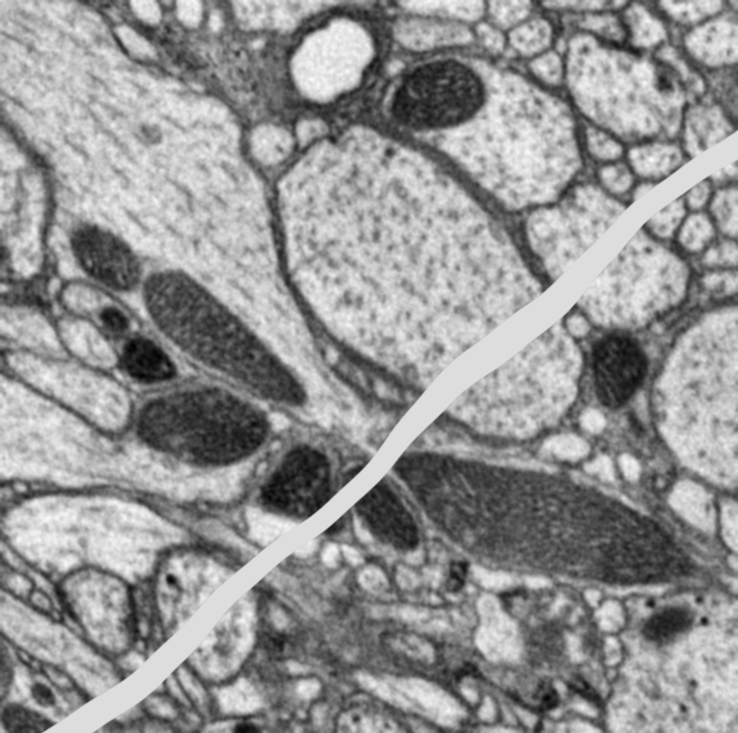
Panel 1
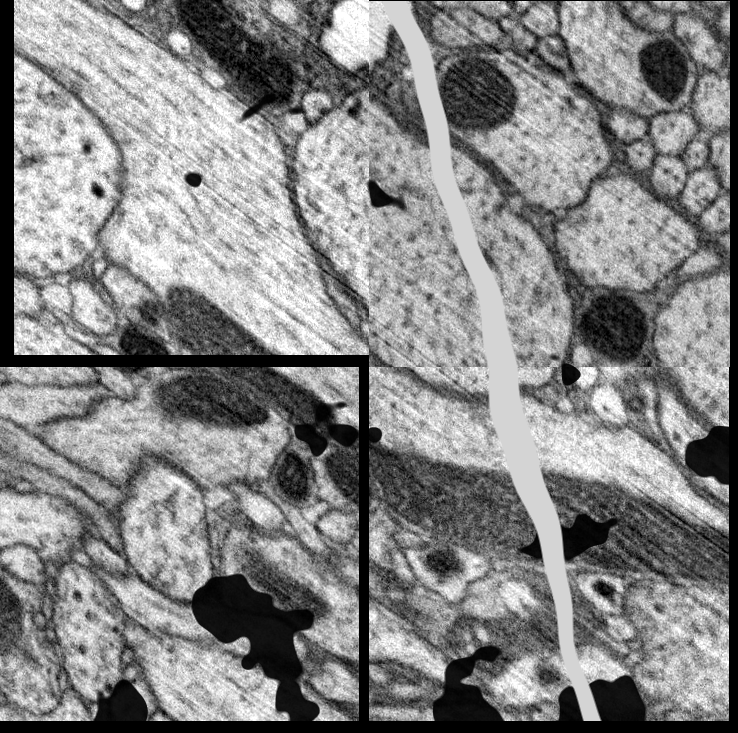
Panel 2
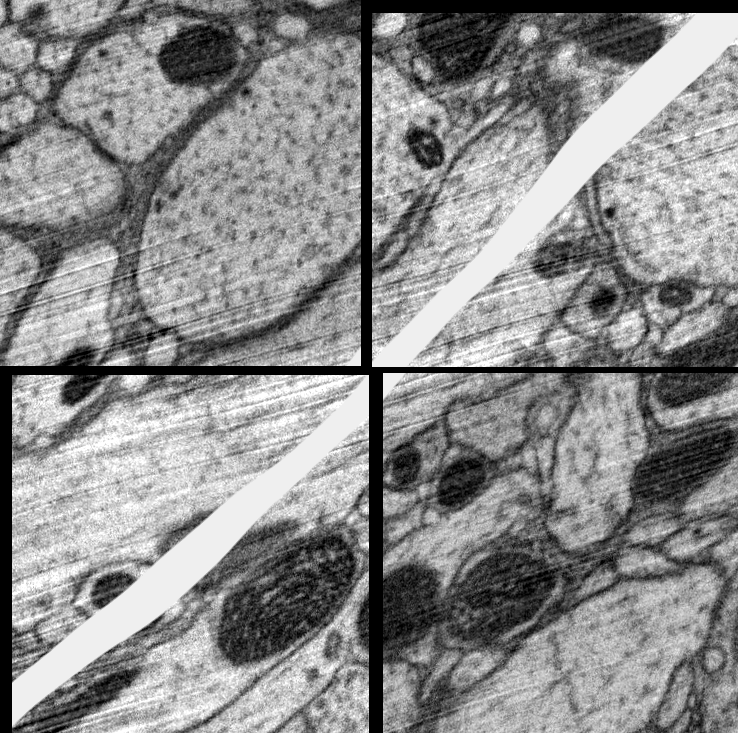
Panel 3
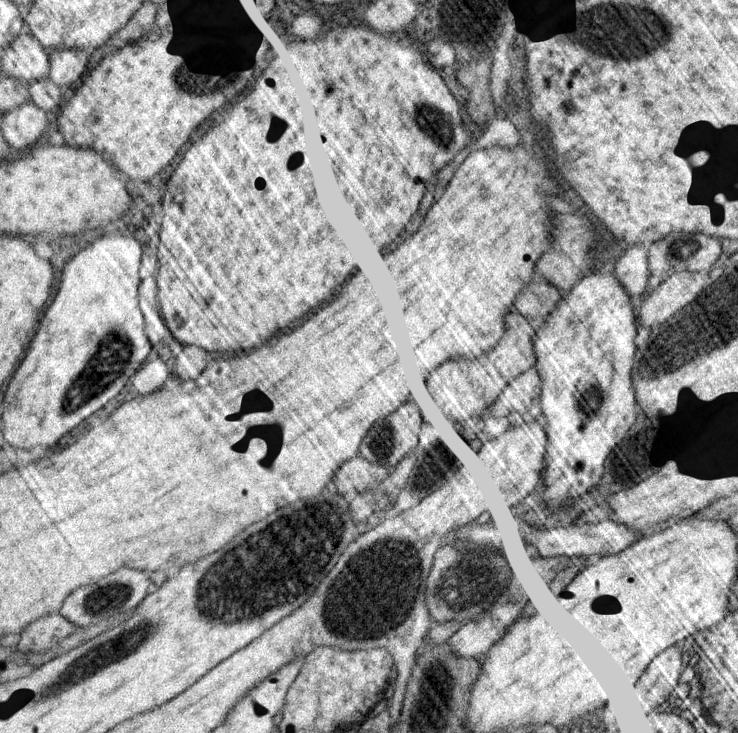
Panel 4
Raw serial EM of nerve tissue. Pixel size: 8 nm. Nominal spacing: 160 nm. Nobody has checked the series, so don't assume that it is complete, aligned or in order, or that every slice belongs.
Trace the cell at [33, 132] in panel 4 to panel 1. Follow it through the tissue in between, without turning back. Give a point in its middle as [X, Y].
[663, 217]

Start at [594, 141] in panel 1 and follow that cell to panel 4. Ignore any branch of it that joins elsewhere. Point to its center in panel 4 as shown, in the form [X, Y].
[64, 67]

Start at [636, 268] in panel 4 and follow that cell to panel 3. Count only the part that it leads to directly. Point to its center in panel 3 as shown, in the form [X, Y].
[626, 331]

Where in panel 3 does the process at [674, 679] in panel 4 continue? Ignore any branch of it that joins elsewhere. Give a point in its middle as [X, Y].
[681, 684]

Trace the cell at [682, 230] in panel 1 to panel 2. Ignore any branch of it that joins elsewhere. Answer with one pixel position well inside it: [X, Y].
[704, 187]

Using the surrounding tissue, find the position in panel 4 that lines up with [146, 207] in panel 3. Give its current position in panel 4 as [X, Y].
[162, 231]

